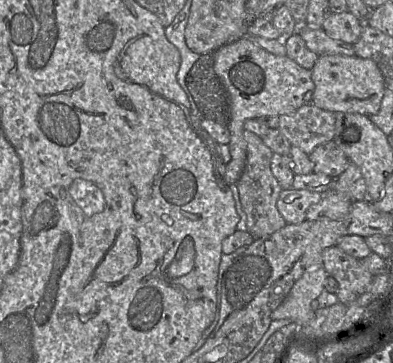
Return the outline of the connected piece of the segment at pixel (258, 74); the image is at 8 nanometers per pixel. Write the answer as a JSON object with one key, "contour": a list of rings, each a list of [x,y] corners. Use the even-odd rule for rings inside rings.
{"contour":[[[242,37],[216,50],[214,69],[224,82],[231,102],[228,125],[231,160],[225,165],[224,181],[232,185],[238,183],[247,161],[247,144],[243,136],[245,121],[295,113],[302,106],[312,104],[315,84],[312,70],[301,67],[288,56],[266,51],[249,37]]]}

